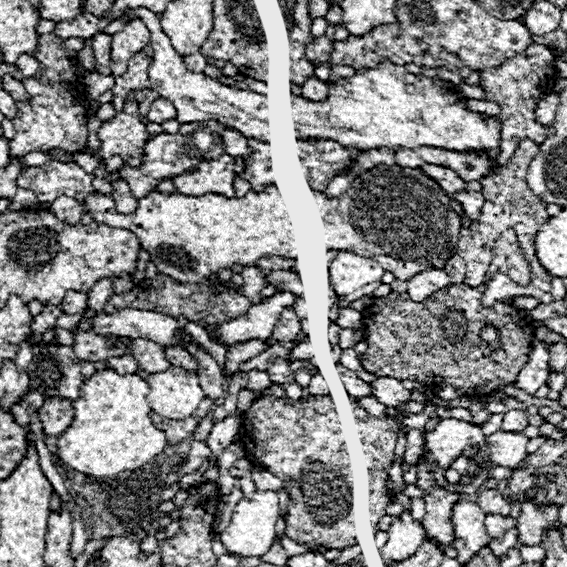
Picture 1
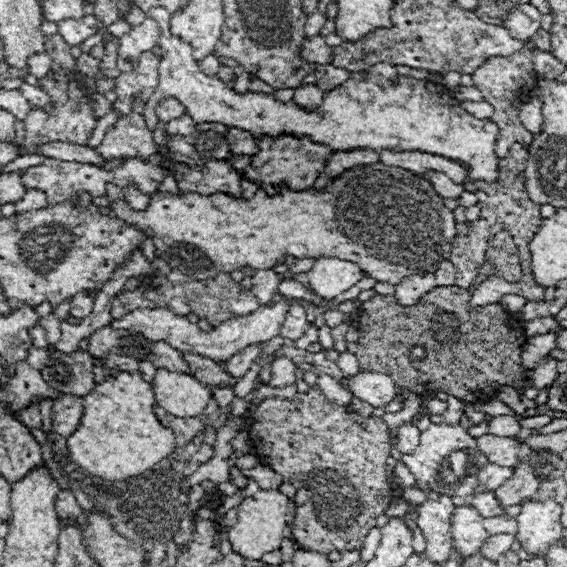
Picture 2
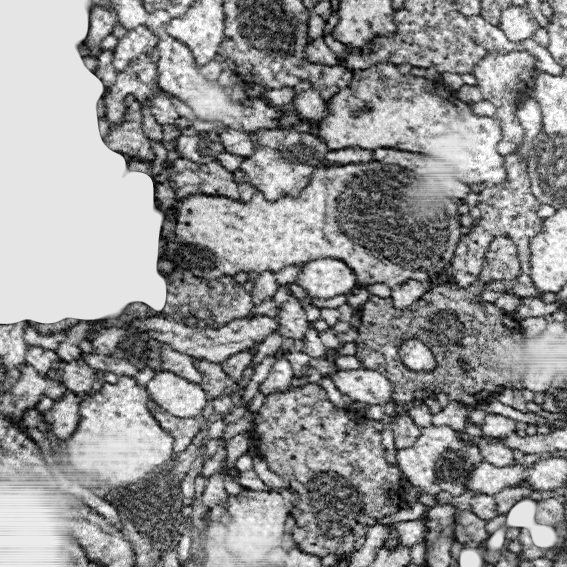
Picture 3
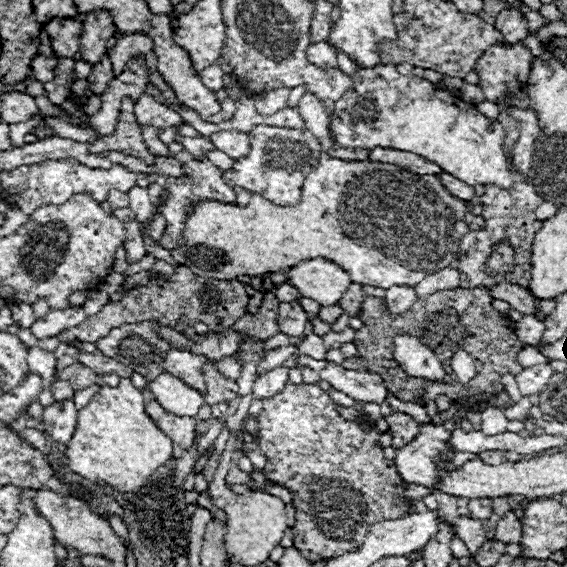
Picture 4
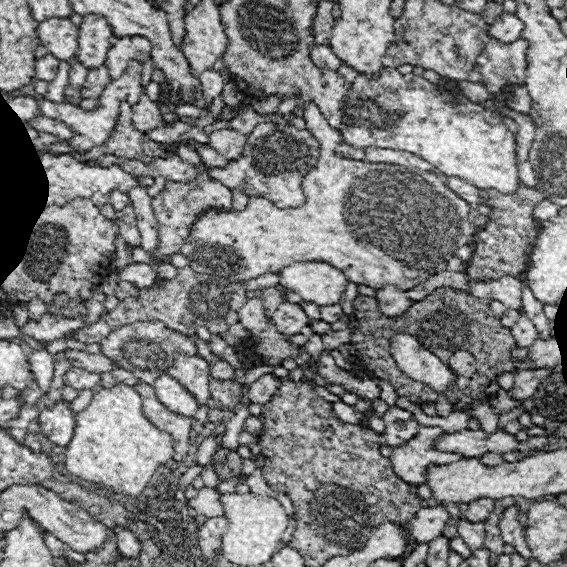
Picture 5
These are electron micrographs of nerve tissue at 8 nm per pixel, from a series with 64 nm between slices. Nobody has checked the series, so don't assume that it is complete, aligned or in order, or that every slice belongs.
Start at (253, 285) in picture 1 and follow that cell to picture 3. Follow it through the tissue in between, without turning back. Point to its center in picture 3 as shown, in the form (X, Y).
(266, 287)

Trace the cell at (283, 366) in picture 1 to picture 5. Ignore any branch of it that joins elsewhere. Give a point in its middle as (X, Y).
(264, 389)

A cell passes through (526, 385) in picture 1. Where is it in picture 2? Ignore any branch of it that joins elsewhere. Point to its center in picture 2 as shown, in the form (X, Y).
(536, 348)

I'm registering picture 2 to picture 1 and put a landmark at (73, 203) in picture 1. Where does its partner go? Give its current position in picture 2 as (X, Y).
(85, 201)

